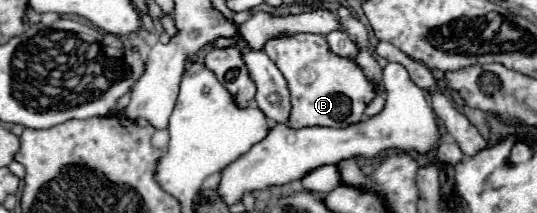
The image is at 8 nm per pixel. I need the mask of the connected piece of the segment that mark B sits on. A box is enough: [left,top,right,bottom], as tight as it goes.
[264,32,376,128]

